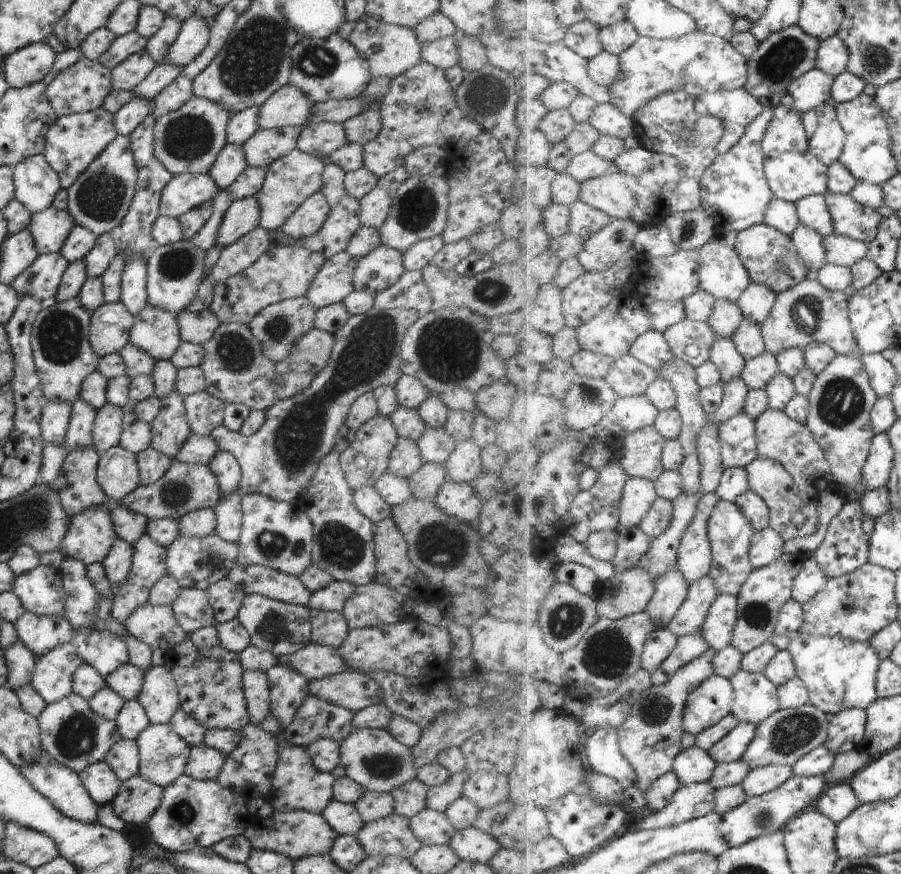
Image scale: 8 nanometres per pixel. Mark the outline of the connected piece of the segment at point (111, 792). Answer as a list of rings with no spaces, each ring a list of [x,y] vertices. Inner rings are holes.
[[[106,761],[90,764],[79,772],[79,777],[90,798],[99,805],[111,803],[122,784]]]

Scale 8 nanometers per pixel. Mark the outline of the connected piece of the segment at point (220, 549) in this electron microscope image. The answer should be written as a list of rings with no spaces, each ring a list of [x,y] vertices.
[[[216,533],[206,538],[187,537],[180,535],[167,548],[167,574],[173,576],[181,588],[200,589],[206,591],[219,580],[226,579],[230,570],[237,563],[239,548],[237,544],[230,544],[222,540]]]

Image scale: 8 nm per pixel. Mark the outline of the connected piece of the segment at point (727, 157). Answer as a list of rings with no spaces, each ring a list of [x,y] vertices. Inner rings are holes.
[[[767,107],[764,114],[748,128],[748,134],[730,152],[720,155],[704,178],[703,207],[717,218],[723,228],[742,232],[766,220],[770,203],[776,196],[765,168],[763,142],[774,116],[775,108]]]

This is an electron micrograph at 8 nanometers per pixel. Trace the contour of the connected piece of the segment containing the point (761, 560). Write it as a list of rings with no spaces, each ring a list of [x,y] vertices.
[[[771,526],[757,531],[750,551],[752,564],[756,570],[770,566],[784,554],[785,538]]]

